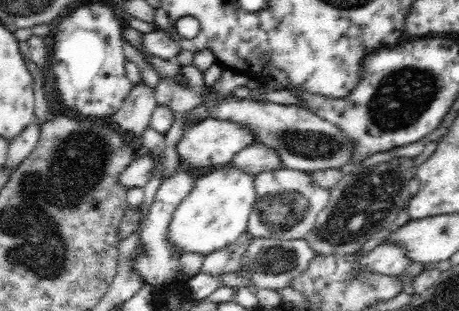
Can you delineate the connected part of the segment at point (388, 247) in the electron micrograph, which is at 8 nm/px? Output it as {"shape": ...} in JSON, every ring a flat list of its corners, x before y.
{"shape":[[386,241,374,247,364,258,358,262,362,267,378,271,386,275,402,276,404,270,412,264,408,249,396,241]]}

